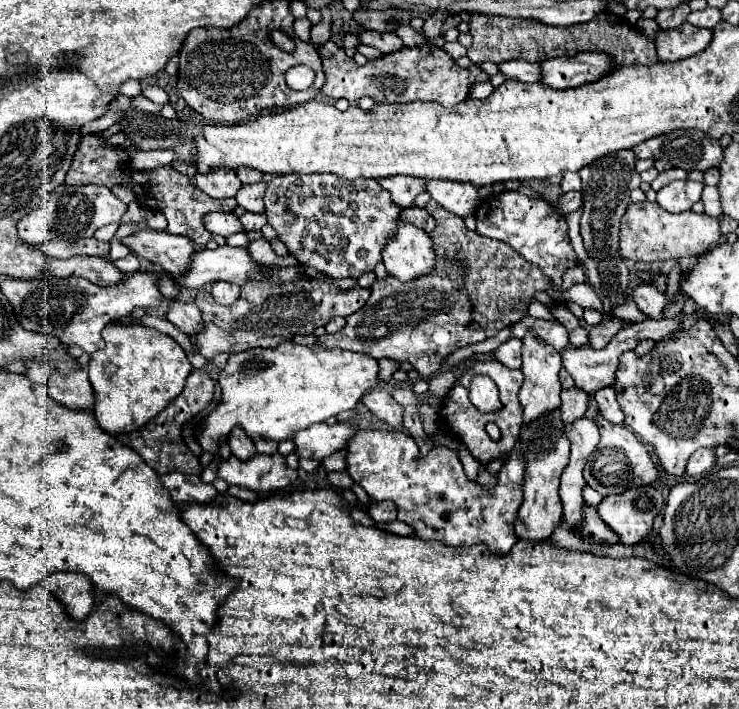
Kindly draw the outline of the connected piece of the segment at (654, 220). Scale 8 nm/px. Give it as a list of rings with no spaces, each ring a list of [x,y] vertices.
[[[631,203],[625,219],[621,219],[621,255],[631,261],[663,261],[701,255],[701,251],[711,249],[721,239],[719,221],[707,213],[699,215],[695,211],[669,213],[659,207],[659,203]]]

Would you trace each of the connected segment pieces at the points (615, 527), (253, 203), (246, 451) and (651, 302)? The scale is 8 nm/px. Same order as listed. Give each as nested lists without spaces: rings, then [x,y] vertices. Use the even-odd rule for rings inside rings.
[[[645,485],[645,487],[633,487],[631,491],[625,491],[621,495],[605,497],[603,503],[597,507],[597,513],[603,519],[603,523],[609,525],[611,531],[619,537],[621,545],[637,545],[649,535],[653,521],[661,513],[661,509],[663,509],[663,495],[653,485]]]
[[[265,181],[251,183],[251,185],[243,185],[243,187],[237,191],[235,199],[237,199],[237,203],[239,203],[245,211],[251,211],[251,213],[265,213],[265,207],[263,207],[265,187],[267,187]]]
[[[235,427],[235,429],[229,433],[229,447],[231,447],[231,453],[233,453],[237,459],[241,459],[241,461],[247,461],[247,459],[251,459],[251,457],[257,455],[253,441],[251,441],[239,427]]]
[[[643,283],[643,285],[633,289],[633,301],[637,303],[637,307],[645,315],[649,315],[653,319],[661,319],[665,307],[669,303],[667,295],[663,291],[659,291],[655,285],[649,285],[649,283]]]

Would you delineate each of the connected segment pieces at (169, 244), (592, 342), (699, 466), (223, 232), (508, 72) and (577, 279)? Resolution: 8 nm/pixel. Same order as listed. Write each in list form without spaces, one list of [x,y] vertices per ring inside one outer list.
[[[143,229],[137,235],[125,237],[123,243],[135,255],[161,265],[173,277],[181,277],[189,269],[191,257],[195,255],[195,243],[189,237],[169,235],[165,231],[159,233],[153,229]]]
[[[619,317],[613,319],[603,319],[601,325],[589,329],[589,347],[591,349],[603,349],[607,341],[623,327],[623,321]]]
[[[701,447],[697,449],[689,463],[687,463],[687,475],[701,475],[705,473],[707,469],[711,469],[715,465],[717,457],[715,457],[715,449],[713,447]]]
[[[215,211],[215,213],[203,215],[203,225],[207,231],[219,233],[221,237],[229,237],[231,233],[241,231],[239,219],[233,213],[225,213],[225,211]]]
[[[509,61],[499,65],[499,73],[505,75],[505,79],[515,79],[521,83],[535,83],[539,81],[541,67],[537,63],[525,63],[525,61]]]
[[[573,267],[573,269],[567,269],[565,271],[565,275],[563,275],[563,285],[565,287],[571,287],[571,285],[575,285],[575,283],[583,283],[585,281],[585,271],[583,271],[583,267]]]

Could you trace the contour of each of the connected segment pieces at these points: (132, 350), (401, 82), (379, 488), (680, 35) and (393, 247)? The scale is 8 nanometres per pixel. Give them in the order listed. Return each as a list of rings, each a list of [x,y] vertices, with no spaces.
[[[107,325],[103,339],[105,349],[91,355],[87,369],[95,395],[93,415],[109,435],[131,433],[161,413],[183,391],[193,365],[177,341],[151,327]]]
[[[327,41],[319,45],[317,51],[321,55],[323,73],[327,77],[325,85],[321,87],[321,95],[331,101],[337,99],[359,101],[361,97],[369,95],[377,103],[437,101],[449,109],[467,99],[469,87],[473,83],[487,79],[487,73],[483,73],[477,65],[471,65],[469,69],[461,69],[443,49],[431,43],[421,47],[403,47],[401,51],[383,55],[375,61],[367,61],[363,67],[359,67],[351,57],[347,57],[343,47],[339,47],[335,41]]]
[[[365,429],[365,431],[359,431],[359,433],[355,433],[355,437],[349,441],[347,473],[353,477],[353,481],[355,481],[357,485],[361,485],[361,487],[367,491],[367,495],[369,495],[373,501],[385,501],[385,499],[387,499],[387,501],[393,501],[393,503],[397,505],[397,519],[403,521],[403,523],[407,523],[407,525],[415,531],[415,537],[419,537],[419,539],[423,539],[423,541],[435,539],[435,541],[441,541],[441,543],[447,545],[447,547],[471,547],[471,545],[485,543],[491,553],[495,553],[495,555],[507,555],[509,549],[517,543],[517,537],[515,537],[515,531],[513,531],[513,515],[517,515],[517,507],[521,505],[521,495],[523,495],[523,493],[521,493],[521,487],[523,487],[523,475],[525,475],[525,461],[521,459],[521,441],[517,441],[515,447],[509,451],[507,461],[503,463],[503,467],[501,467],[499,473],[497,473],[497,483],[495,483],[493,487],[481,487],[477,481],[469,481],[469,479],[467,479],[467,475],[465,475],[465,471],[463,471],[463,465],[461,465],[461,461],[459,461],[459,453],[457,453],[455,449],[449,449],[449,447],[437,443],[437,441],[435,441],[435,435],[427,435],[427,439],[433,443],[433,449],[431,449],[425,457],[419,457],[419,445],[417,445],[417,441],[413,439],[413,435],[411,435],[409,431],[395,431],[395,429]]]
[[[683,23],[675,29],[659,29],[655,45],[661,61],[679,61],[701,53],[711,43],[711,29]]]
[[[399,221],[399,233],[383,251],[383,265],[389,275],[407,283],[435,271],[435,251],[431,237],[419,227]]]

